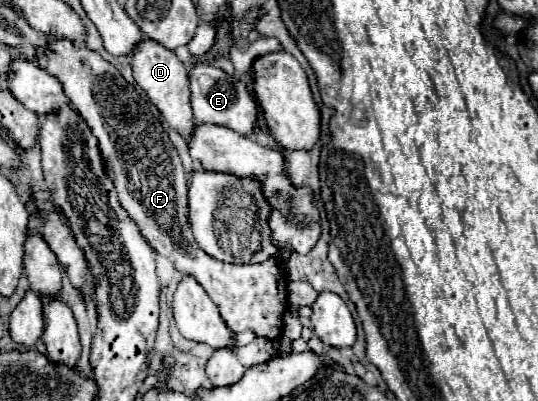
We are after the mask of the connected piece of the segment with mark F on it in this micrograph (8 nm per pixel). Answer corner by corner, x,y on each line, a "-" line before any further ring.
51,38
35,62
61,82
69,102
99,140
107,176
115,182
119,202
137,222
151,248
167,256
179,272
199,280
231,332
251,330
255,336
279,338
287,306
287,278
281,274
279,262
267,258
261,264
225,264
195,244
187,210
187,176
179,154
137,90
97,52
79,48
67,38

